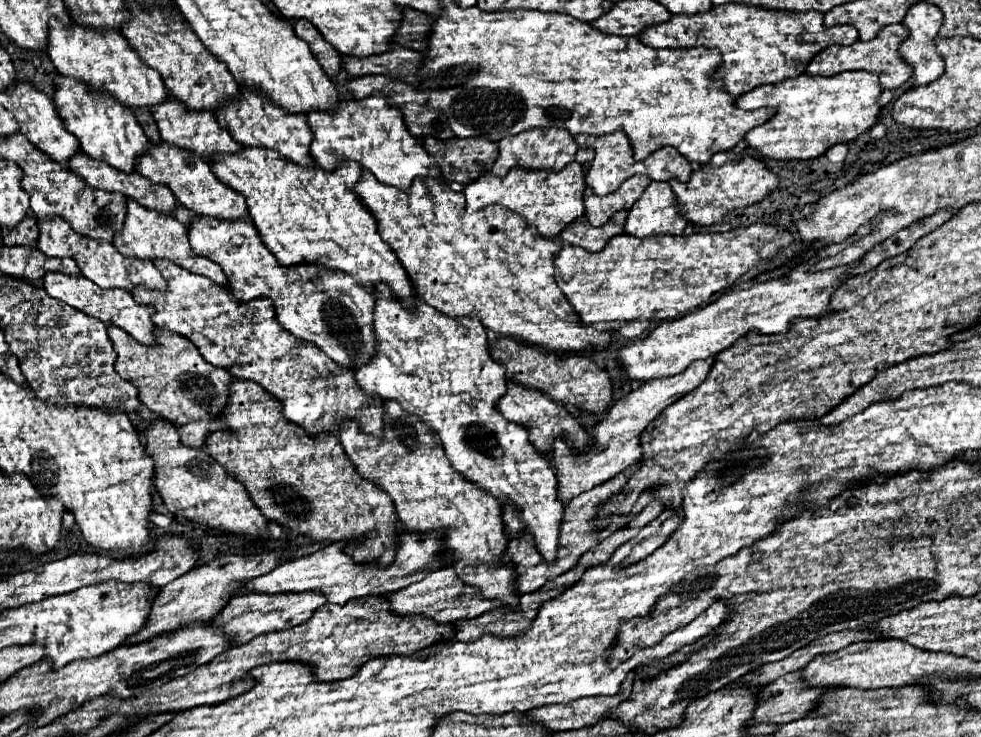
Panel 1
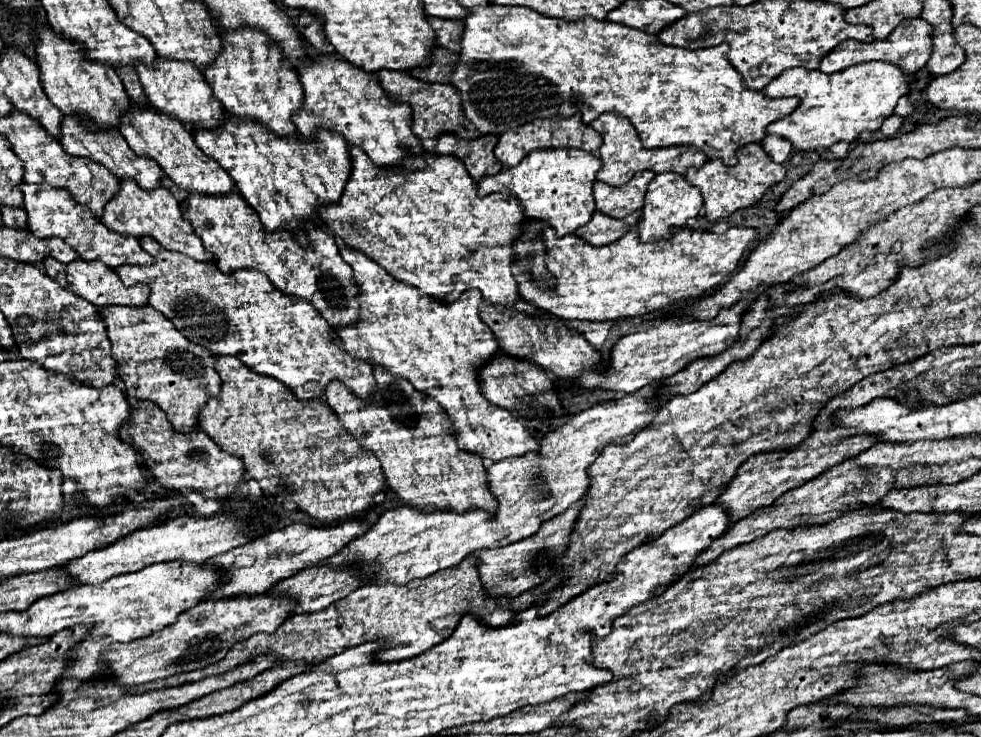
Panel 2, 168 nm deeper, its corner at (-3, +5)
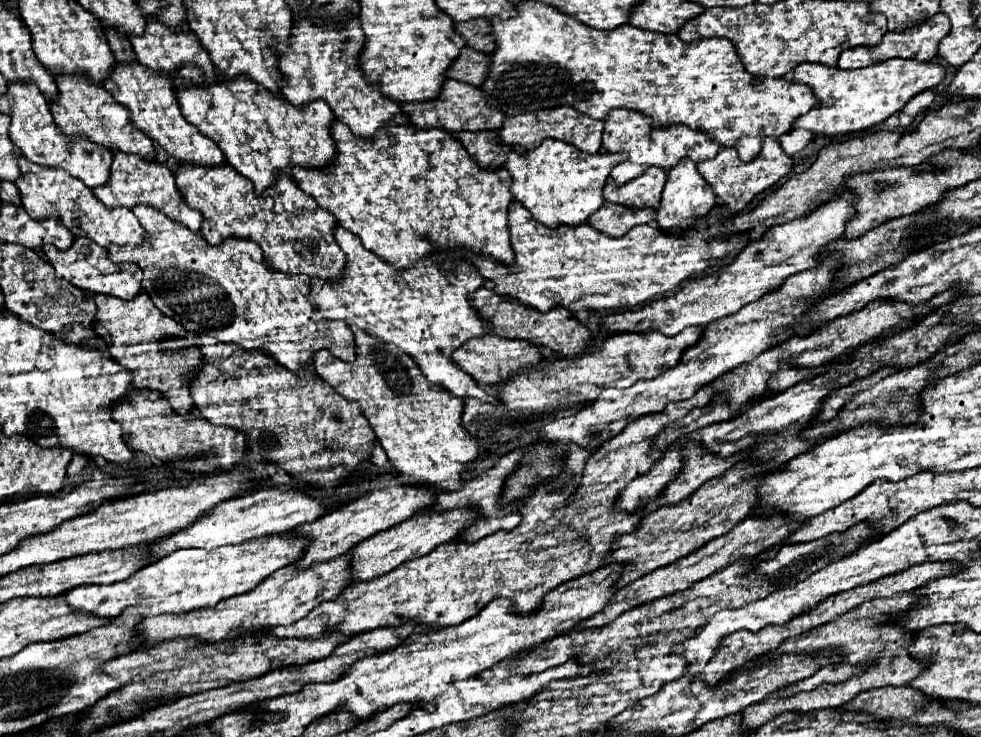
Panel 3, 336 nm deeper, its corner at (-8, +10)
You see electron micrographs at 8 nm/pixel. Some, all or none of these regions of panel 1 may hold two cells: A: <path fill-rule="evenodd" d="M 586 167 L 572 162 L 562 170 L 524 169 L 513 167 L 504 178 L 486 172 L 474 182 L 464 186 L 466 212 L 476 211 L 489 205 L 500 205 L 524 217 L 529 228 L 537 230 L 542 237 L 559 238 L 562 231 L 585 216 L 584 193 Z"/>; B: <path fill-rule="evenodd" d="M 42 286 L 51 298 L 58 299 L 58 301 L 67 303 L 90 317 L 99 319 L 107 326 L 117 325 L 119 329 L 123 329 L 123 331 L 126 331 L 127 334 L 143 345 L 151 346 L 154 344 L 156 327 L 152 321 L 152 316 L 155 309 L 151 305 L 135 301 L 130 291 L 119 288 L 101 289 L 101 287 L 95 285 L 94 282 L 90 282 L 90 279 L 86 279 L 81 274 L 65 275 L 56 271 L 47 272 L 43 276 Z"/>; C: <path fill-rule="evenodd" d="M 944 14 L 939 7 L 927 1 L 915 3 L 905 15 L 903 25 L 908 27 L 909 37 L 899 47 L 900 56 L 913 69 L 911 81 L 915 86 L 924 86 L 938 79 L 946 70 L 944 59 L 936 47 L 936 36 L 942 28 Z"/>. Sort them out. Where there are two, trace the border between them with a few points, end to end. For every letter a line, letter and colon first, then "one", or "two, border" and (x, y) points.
A: one
B: one
C: one

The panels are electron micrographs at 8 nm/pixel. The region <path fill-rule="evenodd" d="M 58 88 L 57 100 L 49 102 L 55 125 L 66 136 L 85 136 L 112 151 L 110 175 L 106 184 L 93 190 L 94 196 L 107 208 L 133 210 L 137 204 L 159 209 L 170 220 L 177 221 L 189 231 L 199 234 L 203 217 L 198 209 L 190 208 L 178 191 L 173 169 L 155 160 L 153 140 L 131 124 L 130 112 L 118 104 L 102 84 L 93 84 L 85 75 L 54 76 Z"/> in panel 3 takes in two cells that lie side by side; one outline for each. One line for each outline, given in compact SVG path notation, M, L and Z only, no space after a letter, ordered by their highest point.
M85 75L54 76L58 88L57 100L49 102L55 125L66 136L85 136L103 148L127 154L138 154L143 160L155 160L153 140L131 124L130 112L118 104L102 84L93 84Z
M112 151L110 175L106 184L93 190L94 196L107 208L127 208L133 210L137 204L150 205L159 209L170 220L177 221L189 231L199 234L203 217L198 209L190 208L178 191L173 169L156 160L143 160L138 154Z

